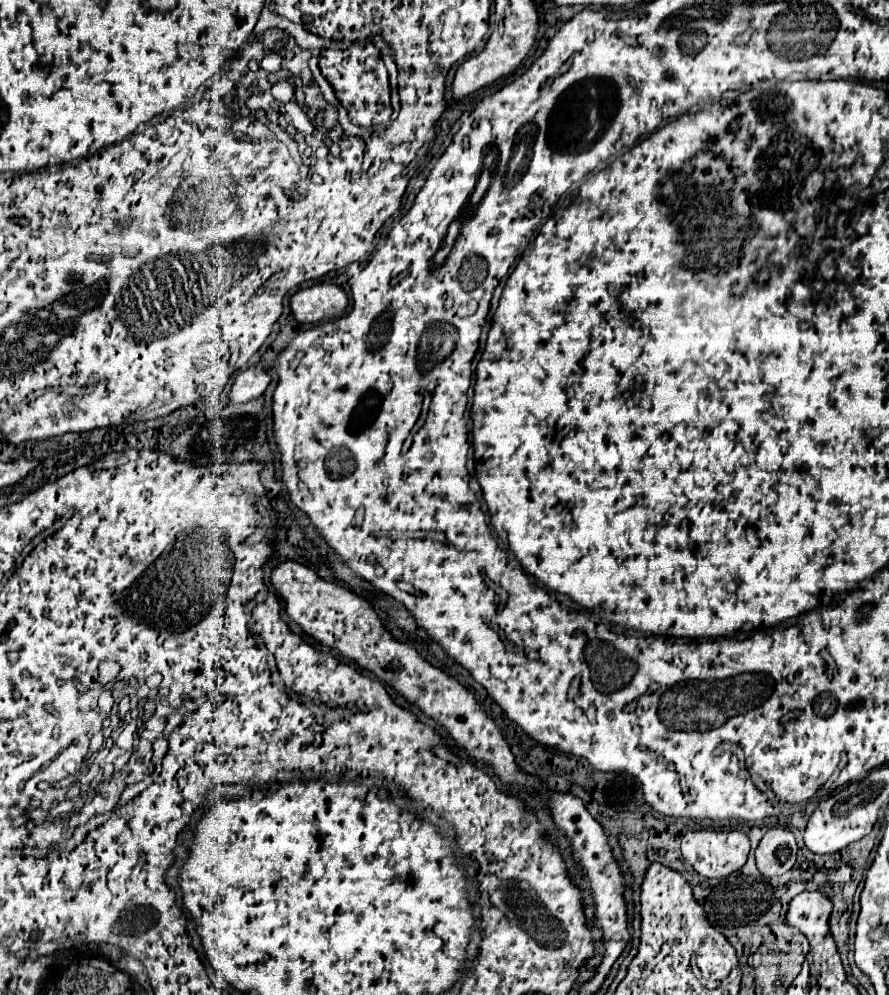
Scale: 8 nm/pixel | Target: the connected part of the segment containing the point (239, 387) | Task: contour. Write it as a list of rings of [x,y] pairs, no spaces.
[[[252,365],[246,371],[238,373],[234,387],[232,387],[232,403],[246,403],[250,399],[260,397],[268,385],[270,385],[272,377],[268,373],[268,369],[264,369],[262,365]]]

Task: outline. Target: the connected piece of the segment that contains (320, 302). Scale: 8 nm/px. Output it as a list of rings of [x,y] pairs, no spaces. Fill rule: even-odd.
[[[318,283],[304,287],[290,297],[290,311],[298,323],[320,323],[336,317],[348,305],[346,293],[338,285]]]

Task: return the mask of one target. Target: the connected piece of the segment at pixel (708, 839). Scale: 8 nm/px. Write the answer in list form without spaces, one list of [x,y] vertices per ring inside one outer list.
[[[688,831],[682,835],[682,855],[704,877],[726,877],[748,857],[750,841],[740,831]]]

